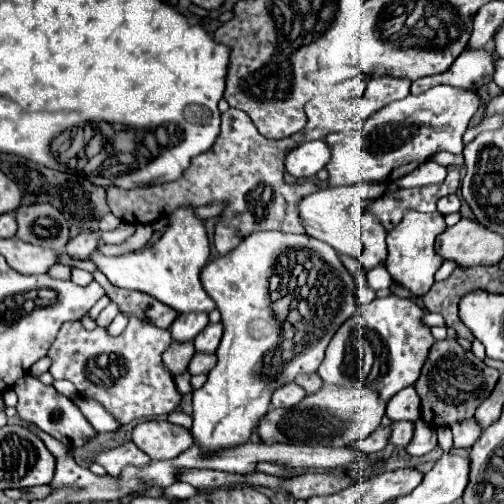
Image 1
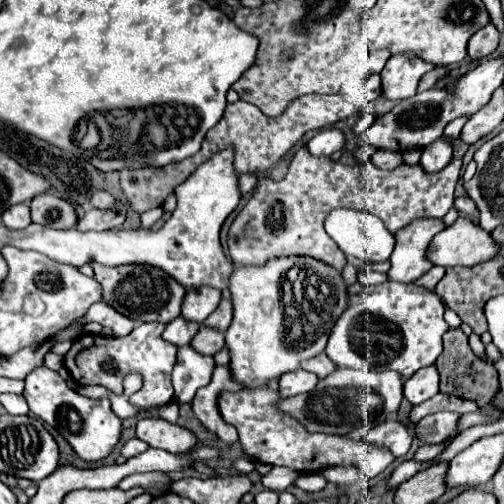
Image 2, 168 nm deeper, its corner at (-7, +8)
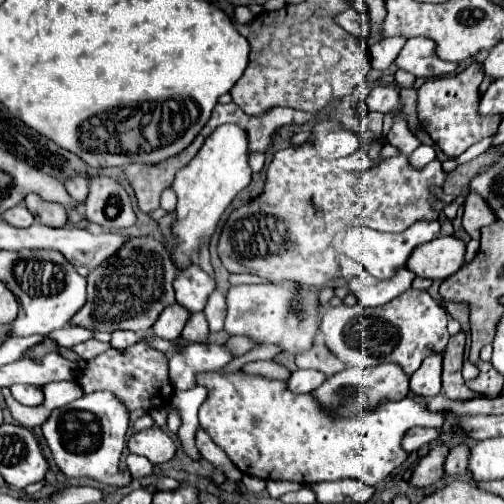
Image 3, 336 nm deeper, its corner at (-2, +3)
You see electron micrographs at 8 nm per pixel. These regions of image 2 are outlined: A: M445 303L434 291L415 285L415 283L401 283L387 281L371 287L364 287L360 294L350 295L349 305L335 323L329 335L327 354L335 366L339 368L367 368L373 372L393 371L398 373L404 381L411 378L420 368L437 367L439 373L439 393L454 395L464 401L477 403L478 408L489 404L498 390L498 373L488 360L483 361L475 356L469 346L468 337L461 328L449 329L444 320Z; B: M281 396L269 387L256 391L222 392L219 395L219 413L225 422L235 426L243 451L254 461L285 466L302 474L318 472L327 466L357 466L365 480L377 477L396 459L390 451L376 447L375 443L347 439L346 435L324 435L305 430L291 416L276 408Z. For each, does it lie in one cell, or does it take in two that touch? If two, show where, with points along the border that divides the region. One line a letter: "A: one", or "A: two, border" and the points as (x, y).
A: two, border (450, 329), (441, 337), (442, 349), (434, 361), (434, 365)
B: one

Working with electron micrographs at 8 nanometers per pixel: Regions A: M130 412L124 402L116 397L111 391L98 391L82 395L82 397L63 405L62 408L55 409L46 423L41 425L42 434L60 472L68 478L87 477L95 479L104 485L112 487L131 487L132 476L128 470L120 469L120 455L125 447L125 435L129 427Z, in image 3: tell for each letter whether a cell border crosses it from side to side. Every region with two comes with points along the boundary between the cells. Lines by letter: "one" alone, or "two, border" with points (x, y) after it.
A: one

